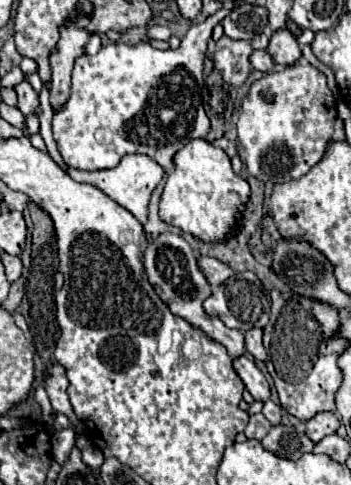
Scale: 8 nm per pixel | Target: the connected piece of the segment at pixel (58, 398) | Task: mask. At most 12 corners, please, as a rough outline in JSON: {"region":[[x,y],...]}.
{"region":[[60,364],[44,380],[54,412],[68,416],[70,426],[80,424],[68,394],[68,380]]}

